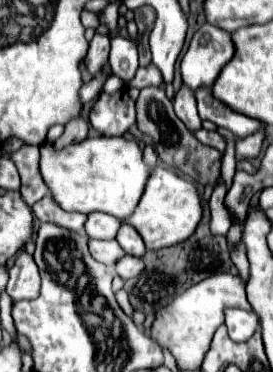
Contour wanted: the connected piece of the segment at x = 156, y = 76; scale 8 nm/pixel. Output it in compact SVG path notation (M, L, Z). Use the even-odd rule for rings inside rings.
M148 65L148 67L138 67L136 77L128 85L136 87L136 89L142 89L142 87L148 87L148 85L160 87L162 83L164 83L164 79L160 77L160 71L156 69L156 65Z

